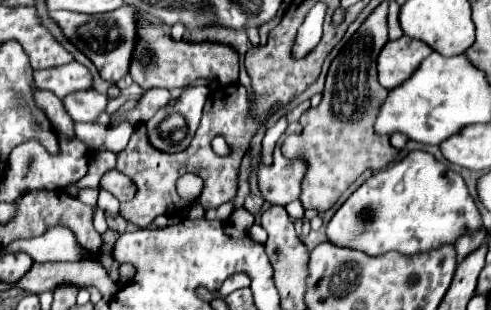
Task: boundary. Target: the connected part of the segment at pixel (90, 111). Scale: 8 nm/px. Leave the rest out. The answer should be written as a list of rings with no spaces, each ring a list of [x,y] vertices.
[[[95,89],[81,91],[81,93],[71,93],[63,99],[63,105],[67,113],[71,115],[73,121],[79,123],[95,123],[97,117],[105,111],[107,107],[107,97],[97,93]]]

